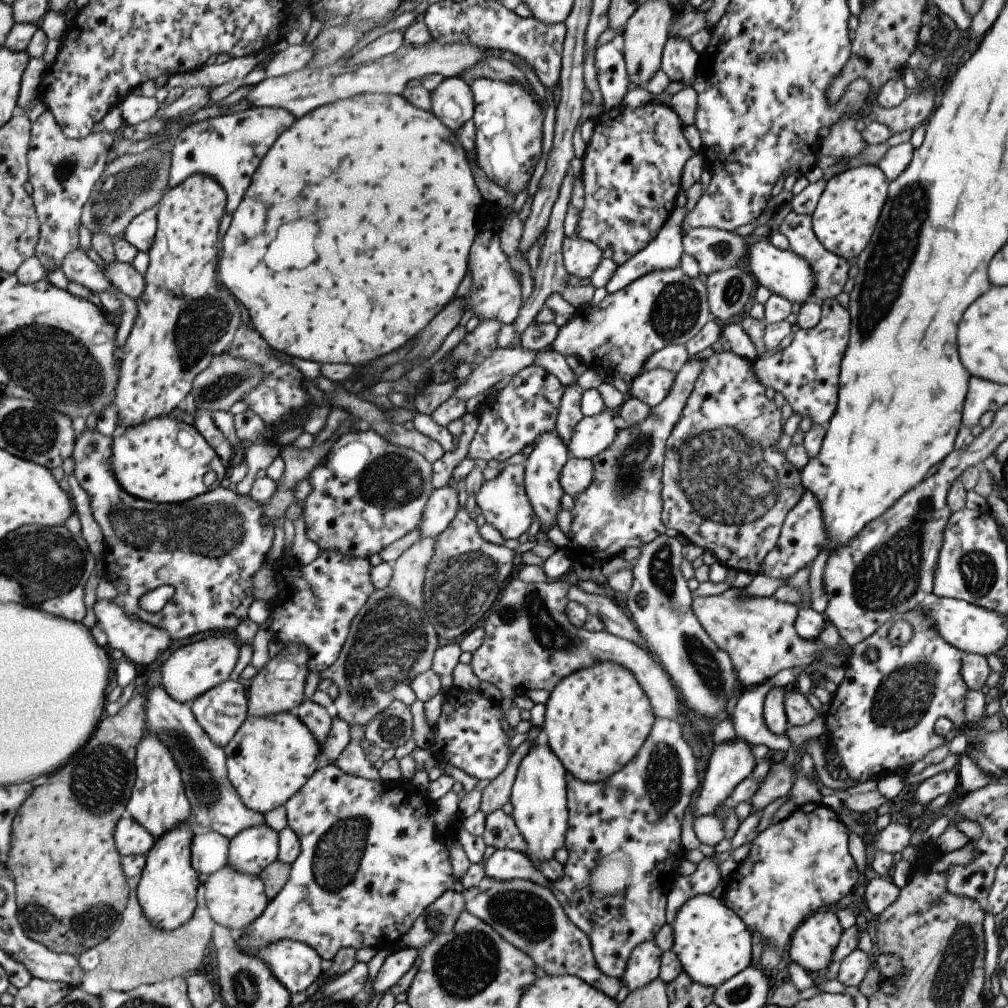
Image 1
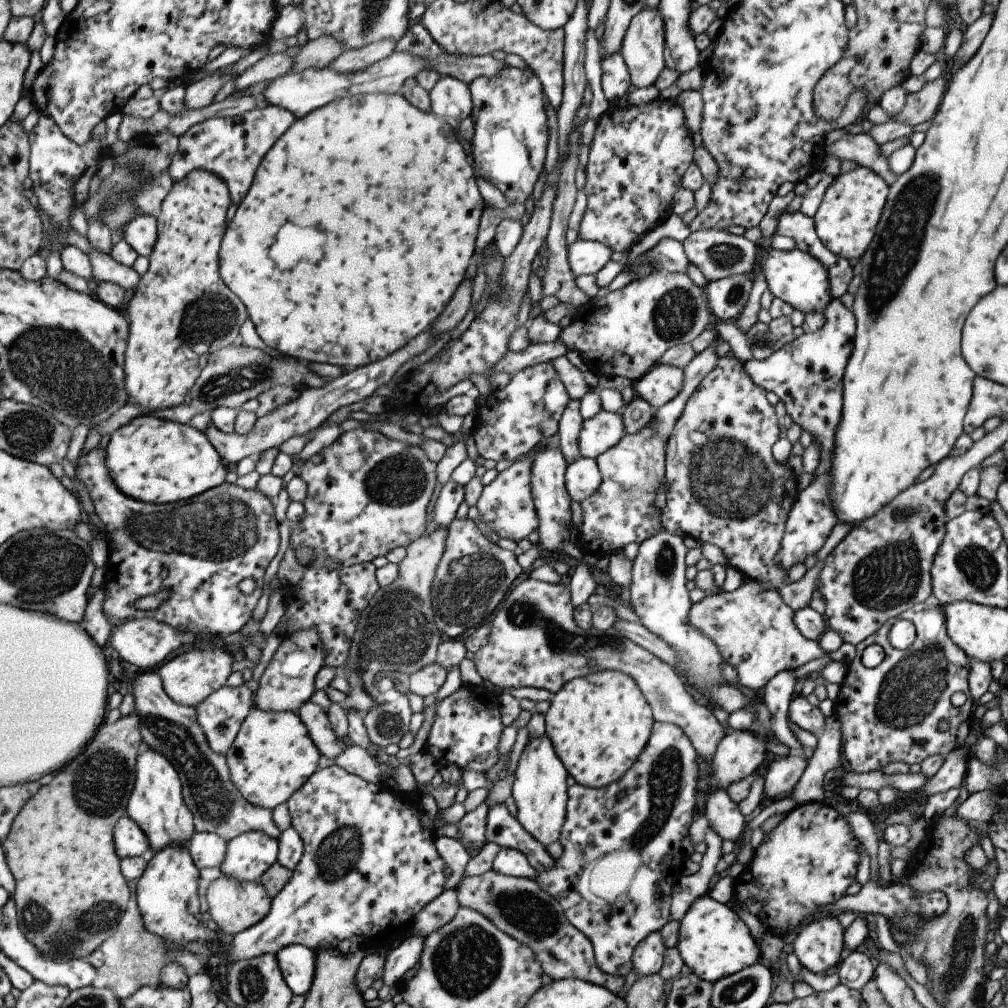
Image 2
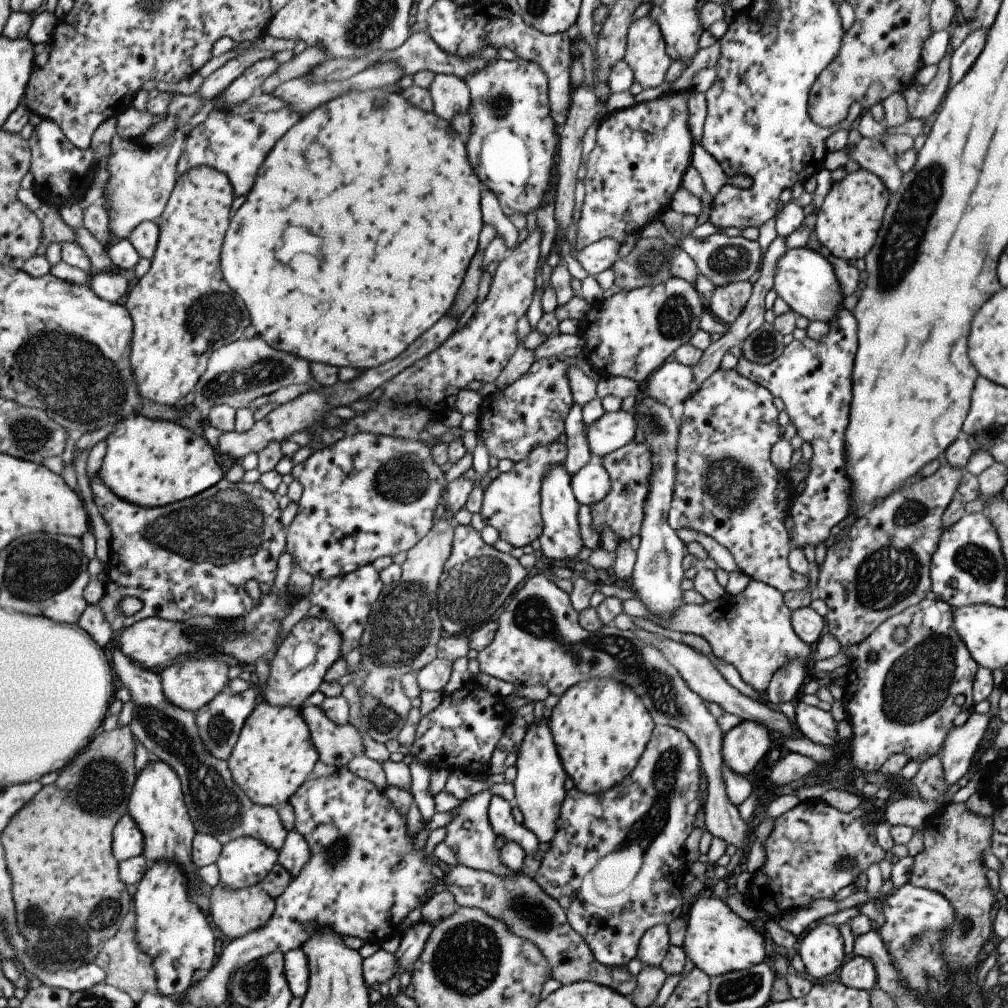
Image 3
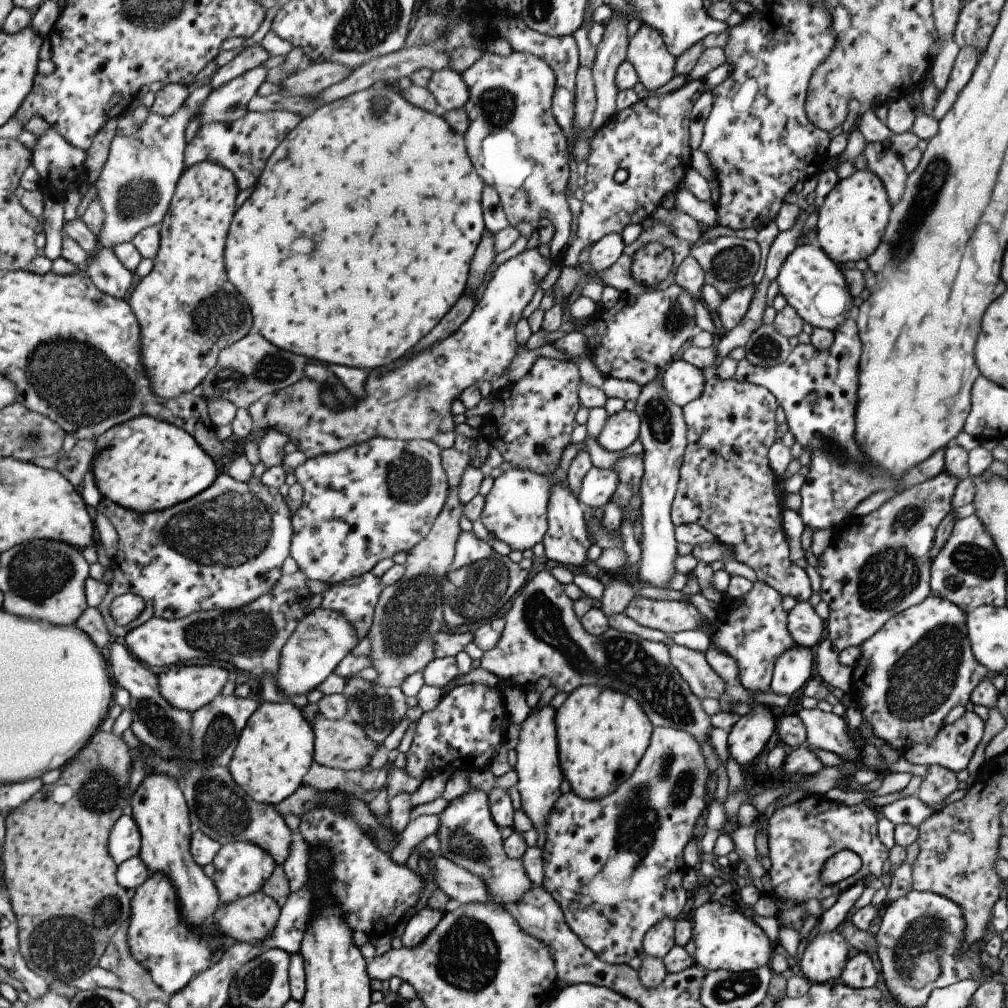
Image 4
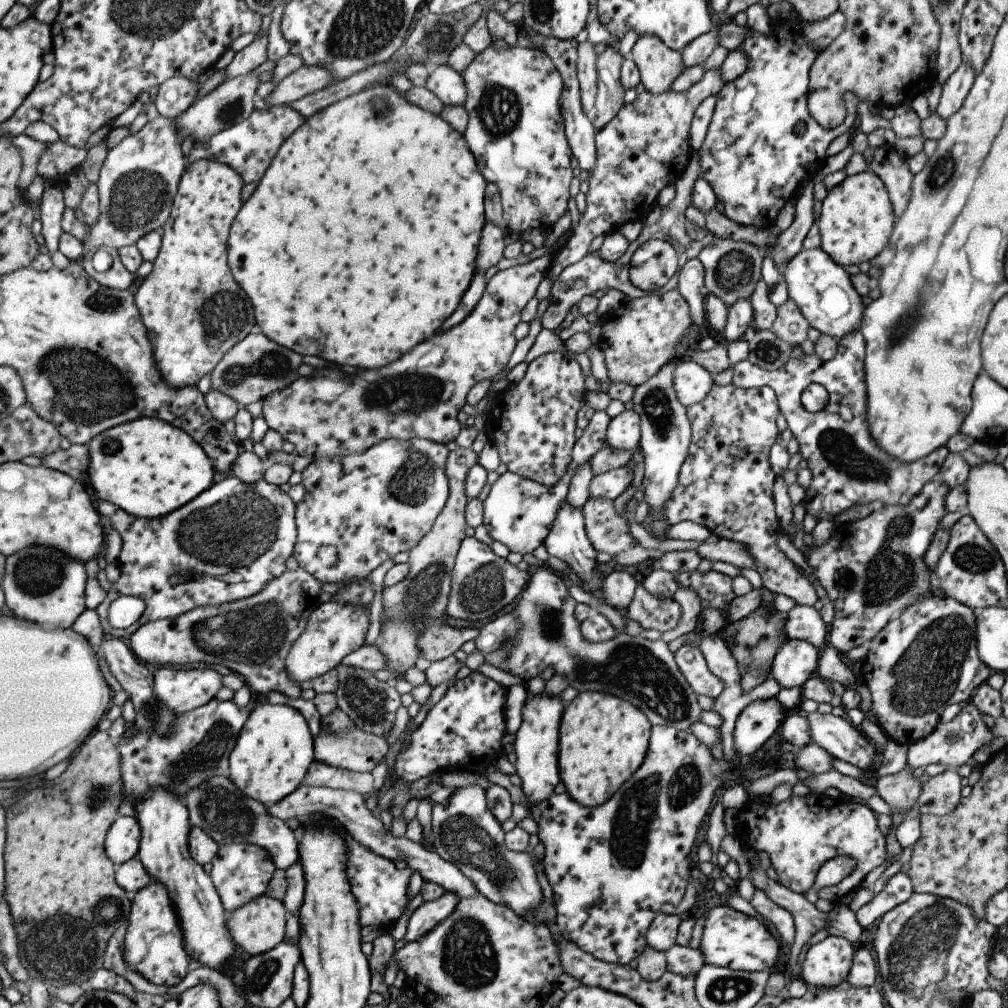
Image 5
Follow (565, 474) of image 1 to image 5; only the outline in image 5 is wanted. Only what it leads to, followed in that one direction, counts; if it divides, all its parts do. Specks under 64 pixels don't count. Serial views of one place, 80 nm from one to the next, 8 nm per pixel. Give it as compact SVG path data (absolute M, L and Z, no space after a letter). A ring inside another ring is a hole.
M620 467L603 474L593 474L589 480L589 498L603 498L612 501L632 483L629 468Z

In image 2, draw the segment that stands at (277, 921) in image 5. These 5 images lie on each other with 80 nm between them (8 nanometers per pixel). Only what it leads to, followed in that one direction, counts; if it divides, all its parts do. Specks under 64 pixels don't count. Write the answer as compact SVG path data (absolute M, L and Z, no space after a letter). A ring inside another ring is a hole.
M220 875L211 882L206 890L206 901L209 916L216 925L216 928L224 934L235 935L252 927L259 922L270 909L270 896L267 896L265 889L259 882L241 882L232 878Z

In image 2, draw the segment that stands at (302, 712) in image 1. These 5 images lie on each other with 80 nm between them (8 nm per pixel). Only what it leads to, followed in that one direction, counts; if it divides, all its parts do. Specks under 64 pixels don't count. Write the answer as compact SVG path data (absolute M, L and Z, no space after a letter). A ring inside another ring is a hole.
M307 701L297 710L297 716L305 725L309 738L320 755L334 761L351 744L348 737L338 737L331 728L323 708Z

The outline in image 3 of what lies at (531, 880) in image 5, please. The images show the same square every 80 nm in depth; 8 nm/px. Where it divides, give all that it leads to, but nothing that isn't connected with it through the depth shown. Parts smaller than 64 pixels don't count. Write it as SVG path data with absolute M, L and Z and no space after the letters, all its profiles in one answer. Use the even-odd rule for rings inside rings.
M484 790L462 800L454 808L455 812L451 815L448 824L444 826L445 836L442 842L452 849L459 865L487 871L498 877L508 877L513 872L501 862L500 849L495 847L497 836L488 821L487 809L491 795L488 790Z

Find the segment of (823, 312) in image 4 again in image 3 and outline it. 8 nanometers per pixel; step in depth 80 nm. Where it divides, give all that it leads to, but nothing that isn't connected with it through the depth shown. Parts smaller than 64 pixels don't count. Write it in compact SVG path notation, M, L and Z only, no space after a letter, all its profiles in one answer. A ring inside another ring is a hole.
M811 247L787 249L776 262L772 289L777 297L796 315L804 316L808 322L827 323L843 308L841 300L844 296L840 291L832 264L819 252Z

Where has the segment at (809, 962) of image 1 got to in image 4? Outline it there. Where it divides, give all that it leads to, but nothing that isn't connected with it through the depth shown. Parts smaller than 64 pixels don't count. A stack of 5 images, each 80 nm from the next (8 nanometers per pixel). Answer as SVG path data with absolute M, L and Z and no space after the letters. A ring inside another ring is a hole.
M823 932L803 950L799 970L809 983L835 982L852 952L839 932Z

